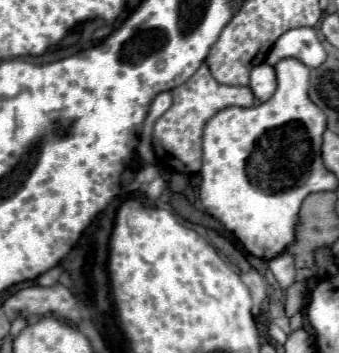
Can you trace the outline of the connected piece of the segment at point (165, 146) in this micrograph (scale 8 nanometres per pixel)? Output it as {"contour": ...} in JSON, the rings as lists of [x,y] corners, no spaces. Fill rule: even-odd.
{"contour":[[[205,63],[197,69],[197,73],[189,81],[175,87],[171,91],[171,95],[173,95],[173,105],[169,107],[169,111],[165,111],[157,119],[157,123],[153,127],[153,147],[155,147],[157,155],[165,155],[165,159],[177,171],[183,171],[183,173],[191,173],[191,171],[195,173],[201,169],[203,125],[207,125],[207,121],[215,113],[219,113],[219,109],[251,107],[255,103],[253,91],[249,87],[229,87],[229,85],[217,83]]]}

